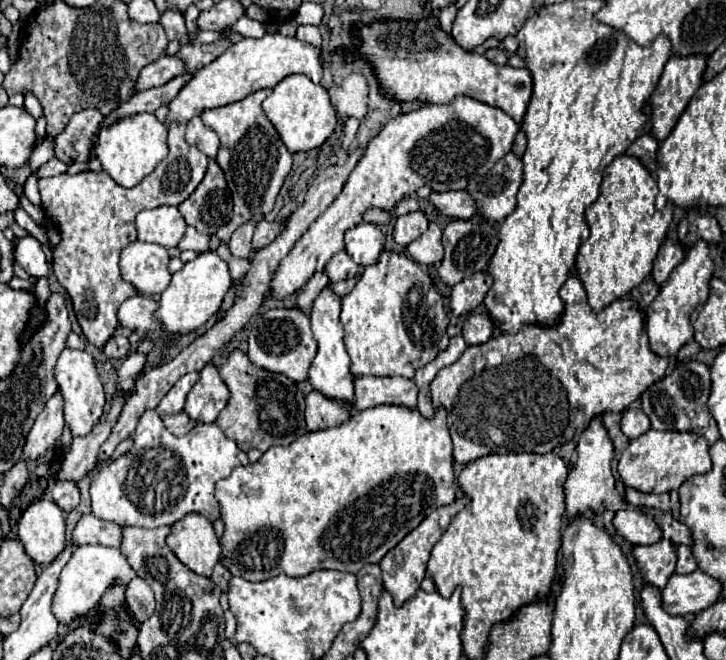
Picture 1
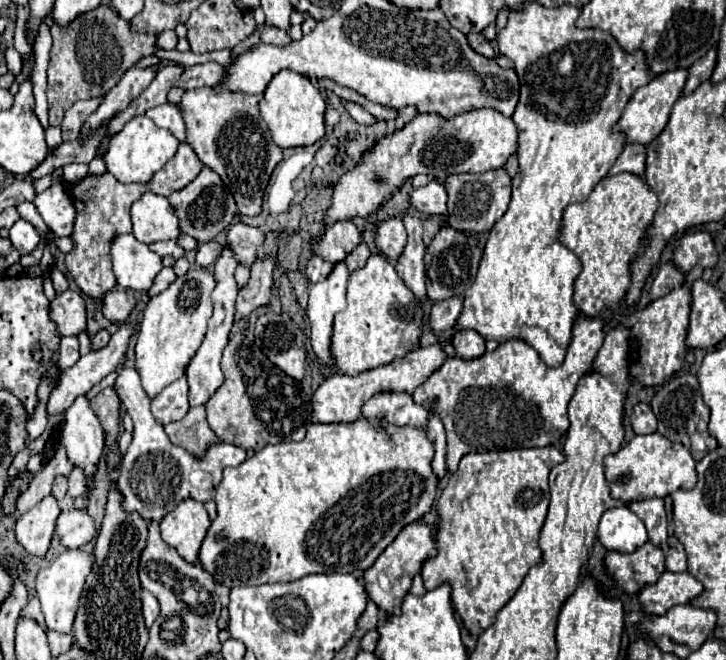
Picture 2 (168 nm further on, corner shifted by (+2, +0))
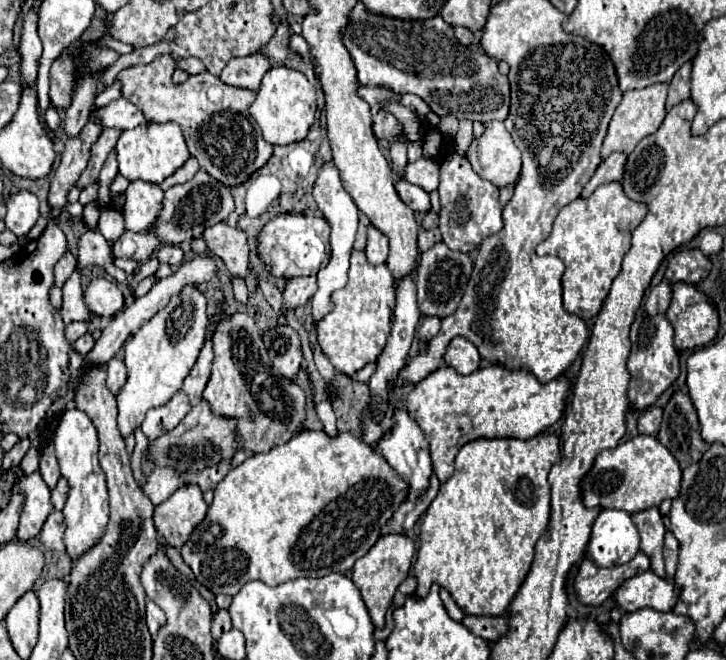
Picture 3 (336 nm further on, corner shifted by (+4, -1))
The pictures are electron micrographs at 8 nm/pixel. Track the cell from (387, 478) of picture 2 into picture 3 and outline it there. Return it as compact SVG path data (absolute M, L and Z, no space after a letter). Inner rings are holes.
M303 430L299 434L295 434L289 442L281 444L281 446L273 446L269 452L261 452L261 454L253 454L249 456L243 464L239 464L237 468L229 470L229 474L217 484L215 488L215 498L209 506L209 512L205 516L205 520L201 524L195 526L193 534L189 536L189 540L181 546L181 558L185 564L189 564L189 568L193 570L195 578L199 584L203 584L205 588L209 588L213 594L237 594L247 582L251 580L261 580L269 586L277 586L295 578L321 578L327 576L331 572L345 572L351 570L353 564L379 540L379 528L393 516L393 512L397 510L397 506L401 502L405 502L407 496L407 482L403 482L395 470L391 470L391 466L387 466L387 460L377 454L371 446L367 446L361 438L345 432L339 434L337 438L329 438L325 432L311 432L311 430Z

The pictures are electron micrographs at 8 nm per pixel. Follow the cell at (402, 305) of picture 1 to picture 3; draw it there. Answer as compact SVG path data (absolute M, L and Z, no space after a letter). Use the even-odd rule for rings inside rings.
M353 250L349 280L345 288L335 290L333 310L325 314L317 326L317 342L329 362L343 374L351 376L369 362L375 362L387 344L387 334L391 332L391 316L395 308L395 288L393 276L385 264L371 266L363 252Z

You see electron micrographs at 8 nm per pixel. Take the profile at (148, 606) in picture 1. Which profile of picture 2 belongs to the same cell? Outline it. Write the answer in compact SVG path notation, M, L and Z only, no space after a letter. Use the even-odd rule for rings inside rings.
M141 591L141 603L143 603L143 619L145 619L145 625L153 625L153 621L157 619L157 613L159 613L159 603L155 599L153 593L149 591Z

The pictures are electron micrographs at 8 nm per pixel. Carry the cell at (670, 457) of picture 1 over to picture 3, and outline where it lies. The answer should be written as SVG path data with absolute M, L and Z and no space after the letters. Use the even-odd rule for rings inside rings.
M635 436L627 442L621 442L617 448L613 450L603 450L593 466L589 468L589 472L583 476L581 480L581 498L583 498L583 506L585 508L617 508L617 510L625 510L629 514L659 506L663 500L673 500L679 494L679 486L681 486L681 468L675 462L675 458L669 454L669 450L655 438L655 436Z

